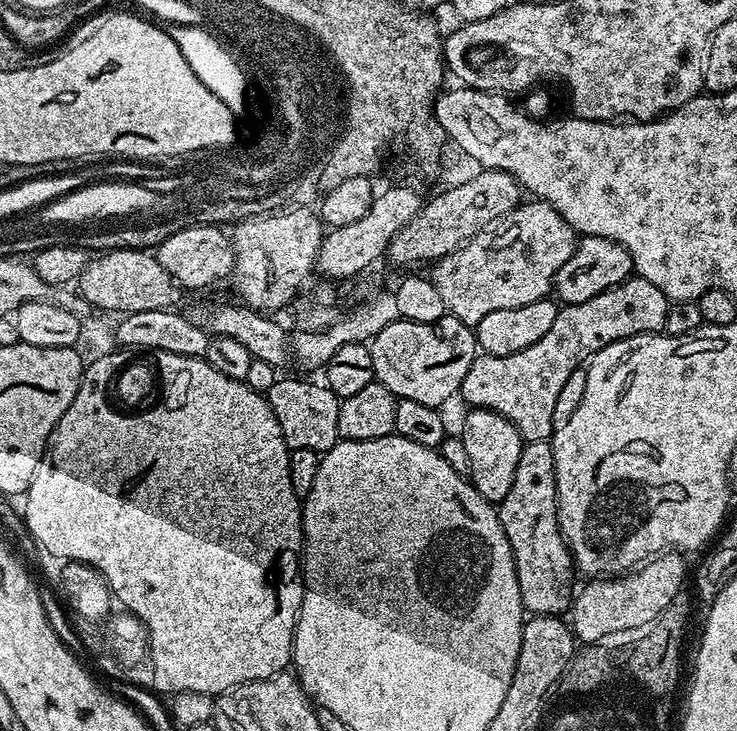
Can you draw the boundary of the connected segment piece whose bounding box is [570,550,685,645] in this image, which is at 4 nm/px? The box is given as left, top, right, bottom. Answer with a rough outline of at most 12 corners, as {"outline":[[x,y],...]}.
{"outline":[[669,550],[592,578],[570,604],[577,641],[658,619],[677,603],[684,560]]}

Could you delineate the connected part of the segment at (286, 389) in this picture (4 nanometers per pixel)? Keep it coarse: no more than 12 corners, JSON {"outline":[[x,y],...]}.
{"outline":[[277,378],[266,394],[289,449],[340,439],[327,383]]}

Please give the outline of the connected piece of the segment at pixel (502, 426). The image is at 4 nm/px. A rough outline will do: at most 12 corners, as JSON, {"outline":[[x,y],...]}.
{"outline":[[468,408],[458,438],[493,506],[510,494],[526,442],[502,414]]}

